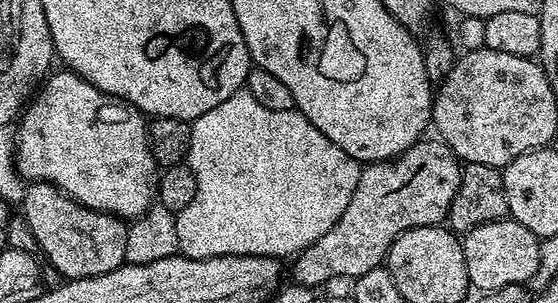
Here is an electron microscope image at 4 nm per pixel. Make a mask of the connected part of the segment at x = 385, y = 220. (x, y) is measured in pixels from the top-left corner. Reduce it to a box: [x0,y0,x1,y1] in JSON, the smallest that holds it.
[292,137,462,287]

